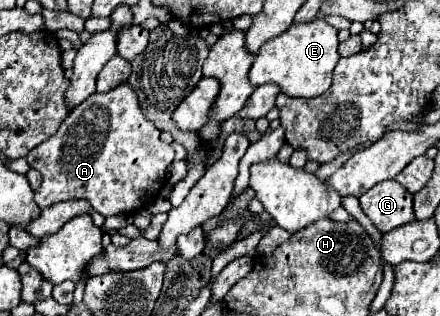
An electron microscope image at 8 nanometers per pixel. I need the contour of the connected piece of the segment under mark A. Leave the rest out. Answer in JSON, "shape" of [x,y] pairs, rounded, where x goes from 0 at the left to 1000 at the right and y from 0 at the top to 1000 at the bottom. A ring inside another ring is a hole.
{"shape":[[[277,259],[273,272],[264,272],[264,285],[236,297],[218,291],[182,335],[173,335],[164,361],[150,367],[150,386],[136,392],[127,424],[73,468],[59,506],[100,557],[91,601],[82,608],[82,646],[91,658],[109,658],[132,633],[191,627],[205,636],[218,668],[245,687],[259,677],[305,677],[327,646],[336,652],[350,633],[350,614],[359,614],[359,601],[368,595],[382,525],[395,506],[395,475],[386,456],[364,443],[364,411],[327,373],[309,291],[286,259]]]}

